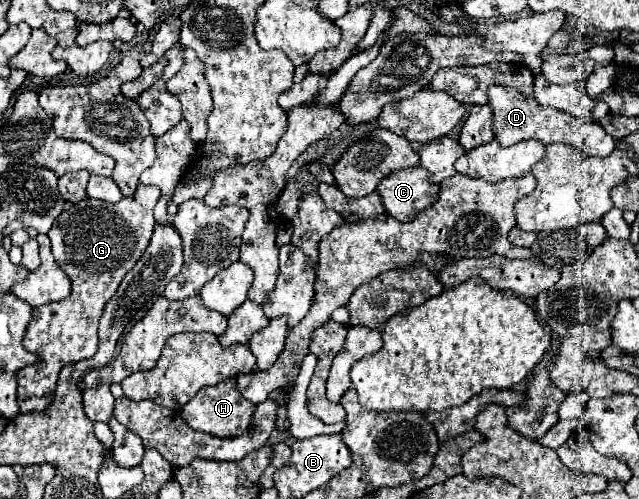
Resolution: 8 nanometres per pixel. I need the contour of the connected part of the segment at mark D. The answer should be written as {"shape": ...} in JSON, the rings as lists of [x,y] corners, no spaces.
{"shape":[[[490,86],[488,88],[488,106],[492,108],[492,130],[494,138],[502,146],[512,146],[522,140],[540,140],[542,144],[566,142],[580,152],[590,152],[590,156],[608,156],[614,150],[614,138],[610,138],[596,120],[586,120],[560,112],[554,108],[542,108],[534,96],[520,94],[508,86]]]}

